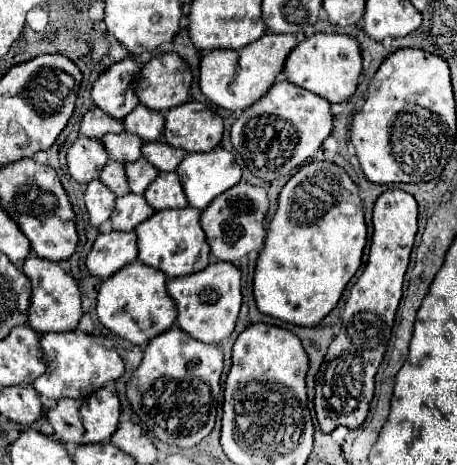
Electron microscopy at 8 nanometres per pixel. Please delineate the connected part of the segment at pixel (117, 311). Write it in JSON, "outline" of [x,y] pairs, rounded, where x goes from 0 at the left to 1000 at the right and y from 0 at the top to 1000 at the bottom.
{"outline":[[[302,557],[223,609],[210,673],[228,703],[289,733],[293,742],[319,742],[328,729],[376,703],[389,682],[385,652],[363,626],[363,591],[337,574],[306,566]]]}

